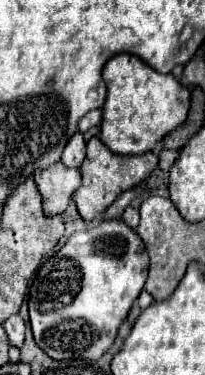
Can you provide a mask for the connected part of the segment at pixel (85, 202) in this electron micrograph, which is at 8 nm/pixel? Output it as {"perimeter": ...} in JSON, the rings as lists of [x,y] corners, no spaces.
{"perimeter":[[[90,138],[88,140],[88,156],[80,166],[82,172],[82,186],[74,192],[74,202],[78,206],[80,216],[84,218],[84,222],[96,222],[106,208],[126,190],[138,186],[140,182],[144,182],[158,166],[158,156],[154,152],[144,152],[138,156],[118,156],[114,152],[110,152],[100,138]]]}

